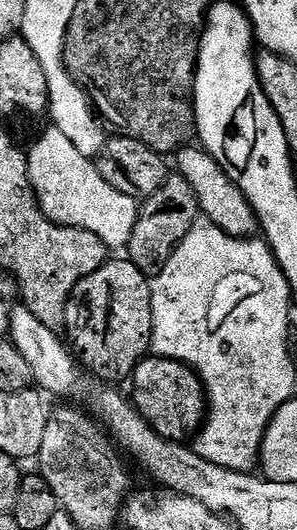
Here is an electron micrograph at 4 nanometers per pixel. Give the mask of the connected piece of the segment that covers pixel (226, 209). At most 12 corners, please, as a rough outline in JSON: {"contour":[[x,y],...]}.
{"contour":[[206,149],[177,150],[176,172],[204,220],[252,238],[257,216]]}

